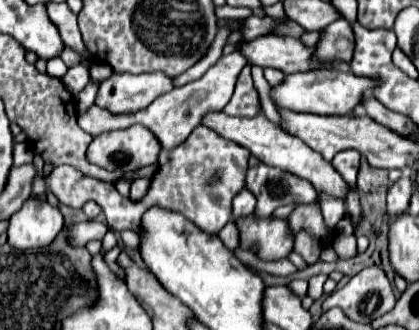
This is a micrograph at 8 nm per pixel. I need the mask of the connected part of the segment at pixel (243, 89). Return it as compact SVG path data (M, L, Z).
M245 65L243 71L239 73L235 93L223 111L235 117L253 117L255 113L259 113L259 97L257 97L257 89L253 87L249 65Z

